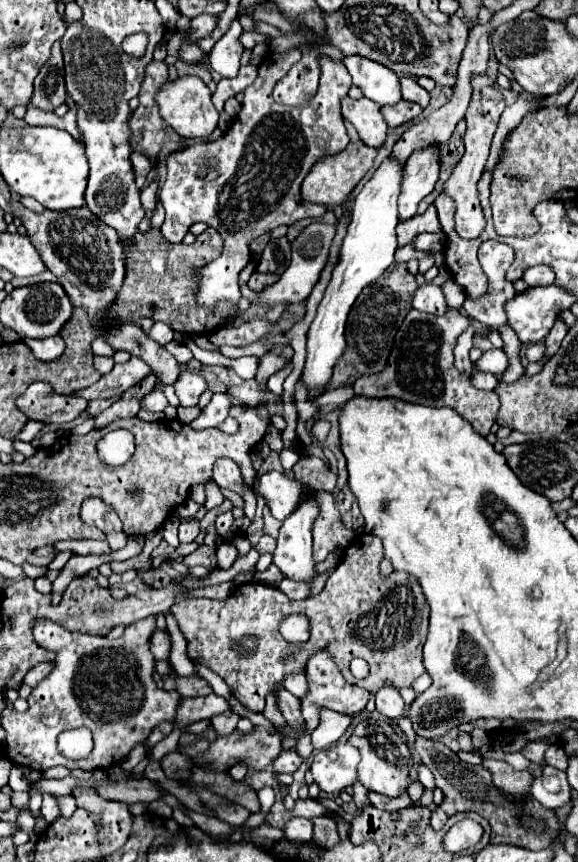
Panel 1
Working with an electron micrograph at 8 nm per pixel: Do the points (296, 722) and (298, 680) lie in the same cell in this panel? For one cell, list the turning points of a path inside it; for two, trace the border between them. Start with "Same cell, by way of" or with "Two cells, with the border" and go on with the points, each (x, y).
Two cells, with the border (284, 689), (288, 690), (288, 692), (291, 692), (294, 696), (296, 696), (296, 698), (300, 699)

